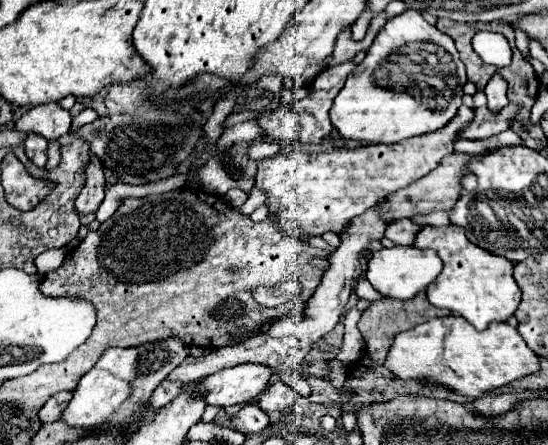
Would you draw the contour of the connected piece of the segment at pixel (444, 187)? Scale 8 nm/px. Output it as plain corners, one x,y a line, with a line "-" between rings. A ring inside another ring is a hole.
448,154
448,158
444,158
444,162
440,162
440,166
436,166
436,170
432,170
432,174
420,178
420,182
414,182
410,186
406,186
404,190
396,190
396,194
388,194
382,204
378,204
380,210
380,220
384,224
392,224
396,220
402,218
414,218
414,216
424,216
436,210
452,210
462,186
460,186
460,176
466,174
466,162
468,162
468,154

